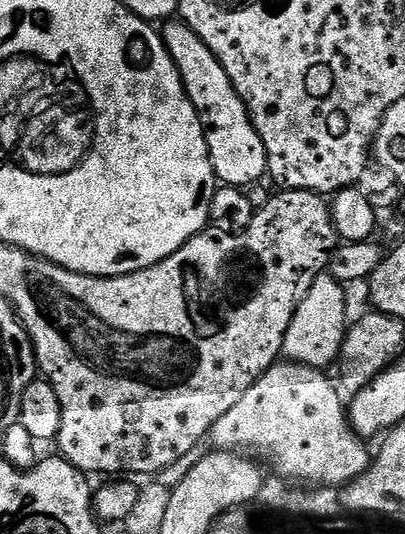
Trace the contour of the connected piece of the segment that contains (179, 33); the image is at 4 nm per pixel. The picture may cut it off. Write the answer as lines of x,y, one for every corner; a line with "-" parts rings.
166,21
161,27
162,46
170,59
176,61
178,77
184,85
186,97
192,101
197,122
202,124
204,146
210,154
210,170
217,182
241,189
261,184
268,175
264,141
260,141
260,133
256,133
256,125
251,121
240,93
236,93
236,85
232,85
228,73
224,73
224,65
220,65
212,49
200,41
188,24

